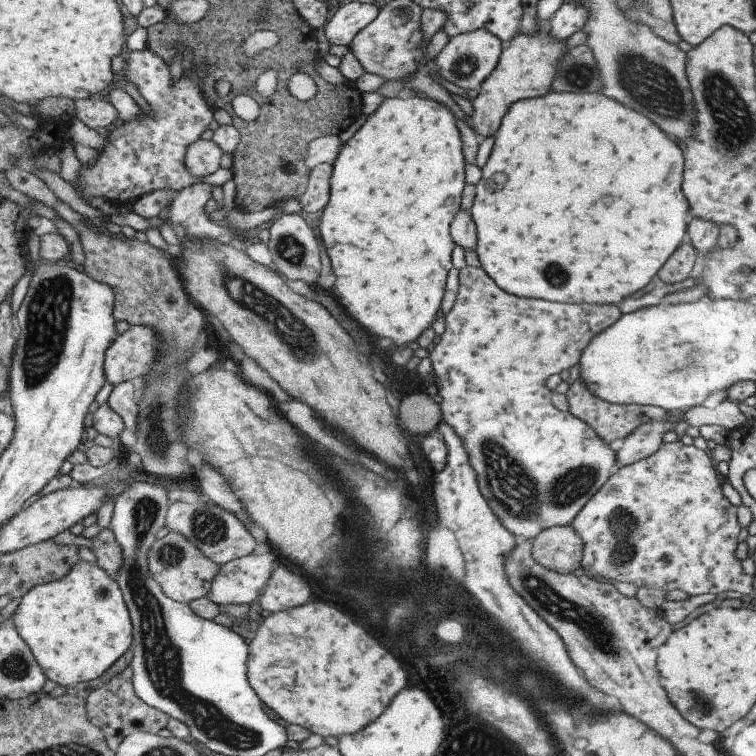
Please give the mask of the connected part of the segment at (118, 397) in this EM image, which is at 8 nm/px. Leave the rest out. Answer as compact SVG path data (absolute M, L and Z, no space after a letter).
M134 381L115 385L106 402L120 414L127 430L132 432L137 432L137 420L139 420L139 391L137 388L138 384Z

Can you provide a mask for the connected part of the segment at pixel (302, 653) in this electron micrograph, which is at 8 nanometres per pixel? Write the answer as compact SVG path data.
M315 600L293 610L271 613L253 632L250 648L249 680L261 700L290 725L304 726L325 738L339 738L363 730L407 688L407 672L401 662L357 620L329 602Z

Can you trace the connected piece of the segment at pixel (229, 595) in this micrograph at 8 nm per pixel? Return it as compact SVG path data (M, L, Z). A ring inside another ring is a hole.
M249 554L221 566L209 597L218 605L247 606L263 594L273 574L275 554Z

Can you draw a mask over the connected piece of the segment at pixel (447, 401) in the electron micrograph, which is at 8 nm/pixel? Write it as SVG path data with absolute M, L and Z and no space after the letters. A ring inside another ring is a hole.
M466 265L460 269L460 290L453 306L453 310L445 316L445 330L440 335L440 341L429 353L434 372L434 384L442 397L441 408L443 409L444 420L447 420L453 430L459 434L459 438L464 441L465 448L469 452L469 458L475 472L483 496L489 502L491 510L495 512L497 518L501 520L503 526L512 532L518 539L533 541L543 532L551 527L569 526L584 510L593 496L605 486L605 483L612 478L613 473L620 466L620 456L618 452L613 452L609 448L607 441L603 440L593 426L589 426L585 420L581 420L569 411L561 411L553 406L551 396L554 392L547 388L547 380L553 374L559 374L563 370L573 368L581 360L585 348L589 346L607 328L611 328L618 320L621 320L623 312L616 304L569 304L562 302L547 301L545 299L525 298L515 296L507 290L501 288L493 277L489 276L486 270Z

